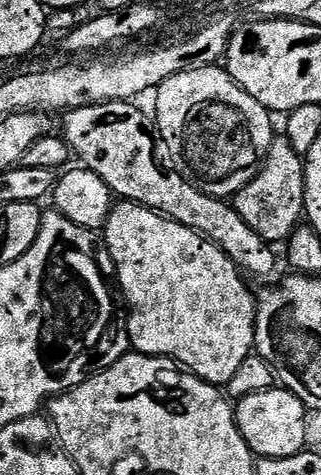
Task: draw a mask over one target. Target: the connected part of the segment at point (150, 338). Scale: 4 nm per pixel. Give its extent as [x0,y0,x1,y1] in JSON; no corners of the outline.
[103,201,257,386]

